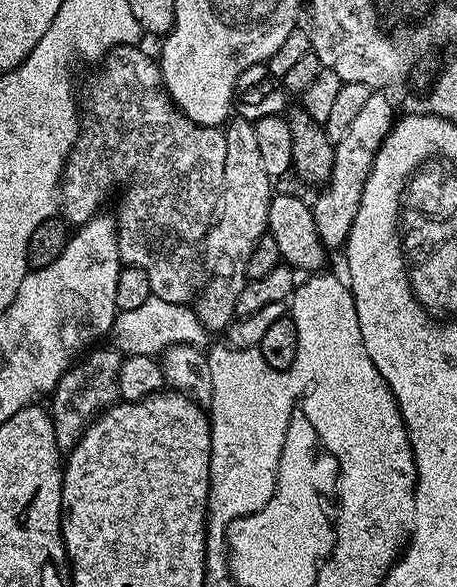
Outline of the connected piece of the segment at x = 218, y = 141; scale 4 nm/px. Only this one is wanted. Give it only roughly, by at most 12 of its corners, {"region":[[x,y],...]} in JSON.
{"region":[[141,46],[101,60],[62,171],[67,224],[116,214],[123,264],[189,304],[225,130]]}

